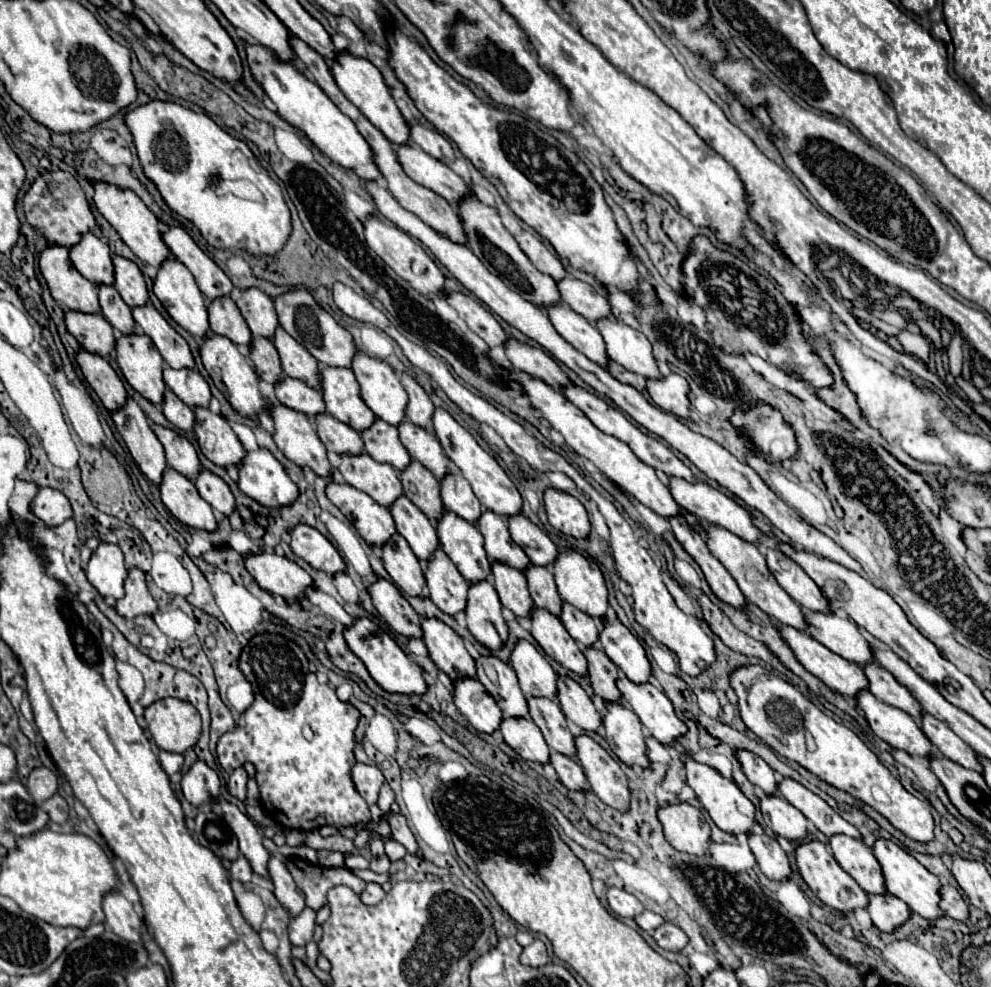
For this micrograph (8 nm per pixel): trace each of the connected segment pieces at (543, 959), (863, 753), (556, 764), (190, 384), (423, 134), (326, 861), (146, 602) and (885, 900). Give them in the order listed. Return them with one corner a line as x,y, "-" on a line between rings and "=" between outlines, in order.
535,940
531,946
525,946
523,948
523,954
521,954
521,962
525,966
533,966
533,968
539,968
539,966
545,966
549,962
549,956
547,956
547,948
541,940
=
739,666
731,672
729,680
739,698
741,720
777,754
799,762
827,784
863,800
905,836
919,842
933,840
931,804
909,794
855,732
823,714
793,684
765,672
761,666
=
553,750
549,764
555,768
555,772
557,772
559,780
565,784
565,788
569,788
569,790
587,790
589,788
587,778
583,776
583,768
579,766
577,760
=
163,368
165,384
187,404
187,406
207,406
211,400
211,390
207,380
191,368
=
409,122
409,126
411,126
411,142
415,142
429,156
437,158
443,164
455,162
455,152
453,152
453,146
449,144
447,138
443,138
439,132
427,130
415,122
=
319,850
317,856
319,856
321,866
341,866
345,858
345,854
341,852
327,852
327,850
=
131,568
125,580
125,596
117,600
115,610
125,618
135,618
139,614
155,614
157,602
145,586
145,574
139,568
=
869,894
867,912
873,924
883,932
893,932
909,916
909,906
891,894

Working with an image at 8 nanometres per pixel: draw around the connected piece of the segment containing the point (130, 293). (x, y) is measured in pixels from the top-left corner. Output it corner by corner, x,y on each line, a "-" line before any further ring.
113,254
113,266
115,266
115,288
125,300
127,306
141,306
147,302
147,286
145,278
139,270
139,266
123,256

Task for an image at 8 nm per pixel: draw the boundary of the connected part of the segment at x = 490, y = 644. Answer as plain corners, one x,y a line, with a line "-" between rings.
487,580
469,586
465,618
475,640
491,650
499,650
509,636
507,624
501,616
501,602
493,584

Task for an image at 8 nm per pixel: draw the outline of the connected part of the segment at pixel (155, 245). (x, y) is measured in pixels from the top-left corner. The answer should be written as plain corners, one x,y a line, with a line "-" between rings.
93,182
93,202
95,208
103,214
103,218
117,230
121,240
133,250
133,254
143,262
159,268
159,264
171,254
165,242
161,240
161,232
157,228
157,216
141,202
141,198
129,190
129,188
119,188
107,182

